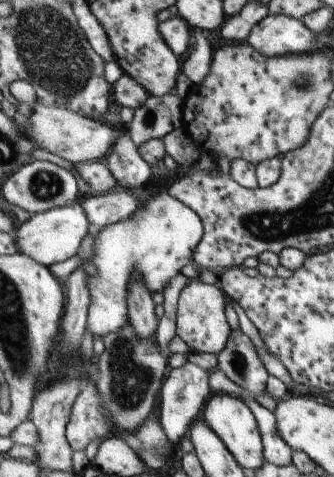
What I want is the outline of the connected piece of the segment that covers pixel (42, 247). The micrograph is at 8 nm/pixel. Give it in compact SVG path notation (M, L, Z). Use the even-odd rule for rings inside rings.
M81 199L64 207L54 207L42 213L35 213L16 231L18 253L26 254L50 267L78 255L82 240L90 232L91 227L90 220L81 206Z

